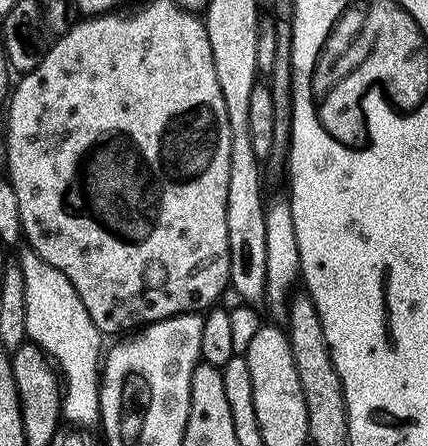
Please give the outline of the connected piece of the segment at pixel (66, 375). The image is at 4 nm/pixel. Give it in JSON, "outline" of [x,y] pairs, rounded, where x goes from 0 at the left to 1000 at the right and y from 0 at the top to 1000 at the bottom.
{"outline":[[[56,549],[51,558],[40,585],[49,610],[58,610],[58,735],[65,760],[110,791],[143,841],[147,937],[171,955],[220,957],[231,946],[243,751],[227,726],[217,726],[199,682],[189,682],[189,664],[180,664],[161,619],[152,619],[152,610],[133,610],[124,592],[96,583],[75,552]]]}

